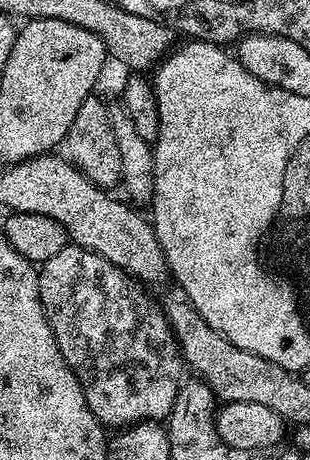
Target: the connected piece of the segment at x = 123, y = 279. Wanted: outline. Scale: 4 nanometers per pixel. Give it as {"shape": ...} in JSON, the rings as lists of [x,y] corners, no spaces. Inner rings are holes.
{"shape":[[[67,244],[52,256],[52,260],[41,263],[38,287],[56,344],[68,368],[72,368],[80,380],[88,408],[92,408],[103,427],[129,428],[140,422],[169,419],[180,393],[178,377],[184,371],[184,363],[182,349],[174,339],[174,329],[170,327],[165,309],[157,306],[141,290],[143,287],[119,266],[96,252],[73,244]]]}

